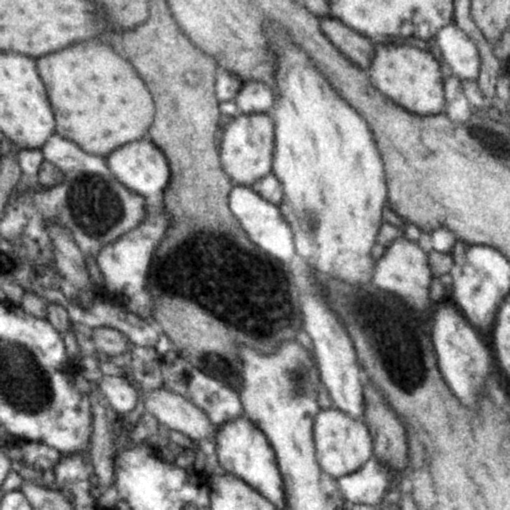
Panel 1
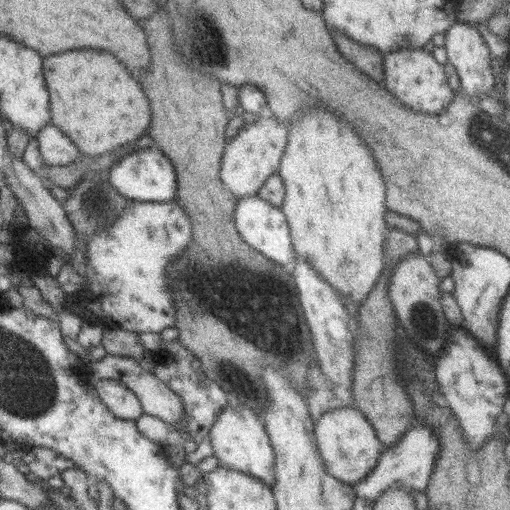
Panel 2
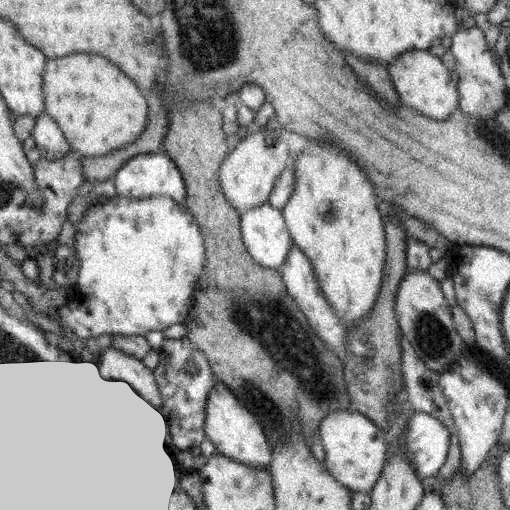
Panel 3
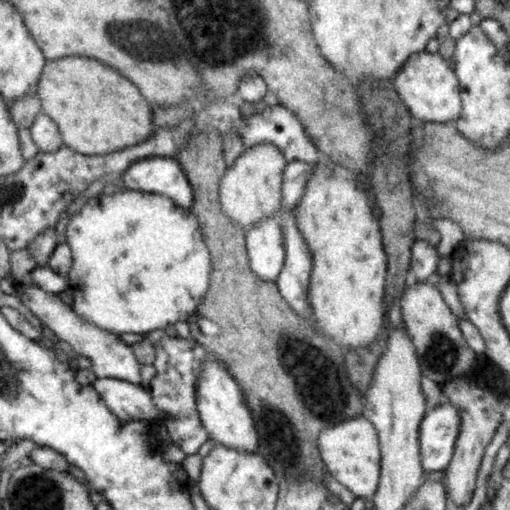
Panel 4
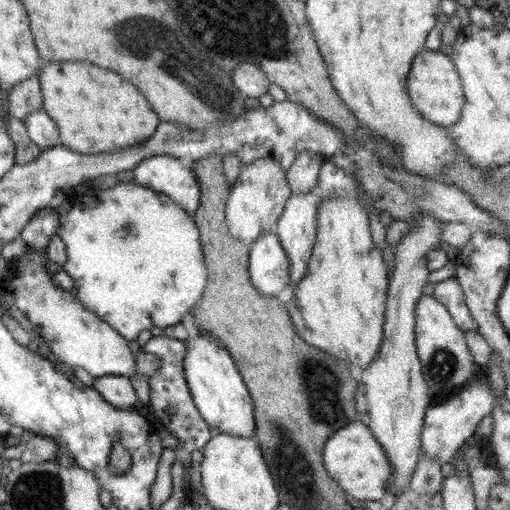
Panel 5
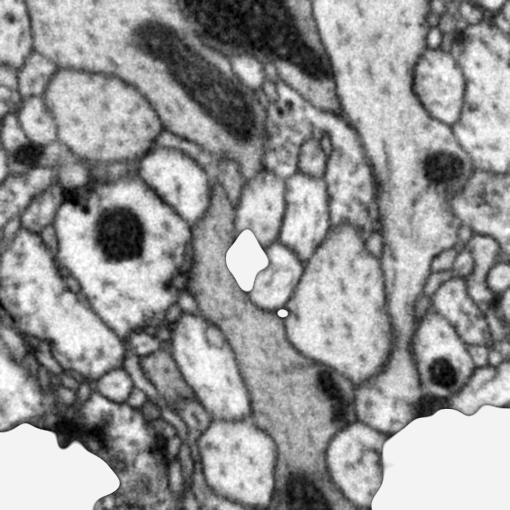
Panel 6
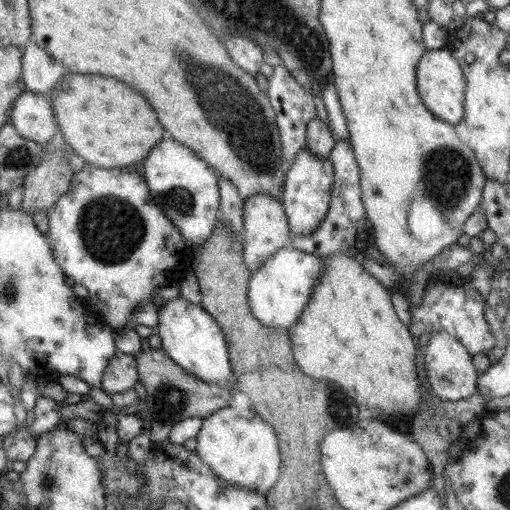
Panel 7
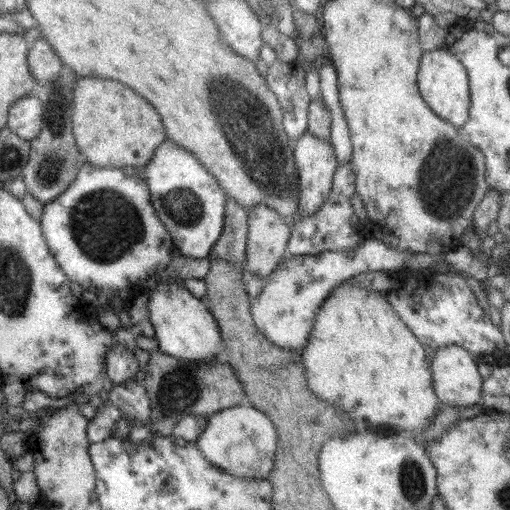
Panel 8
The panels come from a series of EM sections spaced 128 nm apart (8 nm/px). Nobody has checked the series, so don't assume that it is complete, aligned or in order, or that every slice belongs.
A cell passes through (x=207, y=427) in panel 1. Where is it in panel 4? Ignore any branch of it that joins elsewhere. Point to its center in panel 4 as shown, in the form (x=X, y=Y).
(x=111, y=359)

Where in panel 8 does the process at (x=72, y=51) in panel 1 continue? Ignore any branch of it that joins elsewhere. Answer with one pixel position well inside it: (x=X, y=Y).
(x=113, y=126)

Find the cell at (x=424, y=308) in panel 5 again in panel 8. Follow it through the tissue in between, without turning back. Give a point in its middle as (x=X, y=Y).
(x=456, y=380)

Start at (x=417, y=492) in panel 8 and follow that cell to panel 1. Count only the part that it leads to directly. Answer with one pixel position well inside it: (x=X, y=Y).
(x=342, y=446)

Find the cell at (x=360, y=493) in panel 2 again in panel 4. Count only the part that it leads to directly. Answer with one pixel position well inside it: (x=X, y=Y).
(x=438, y=431)

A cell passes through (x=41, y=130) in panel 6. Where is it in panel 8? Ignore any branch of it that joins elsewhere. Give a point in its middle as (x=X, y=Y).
(x=25, y=119)

